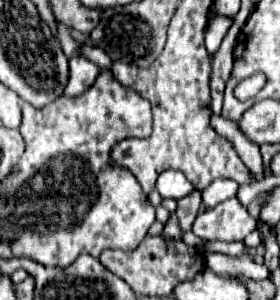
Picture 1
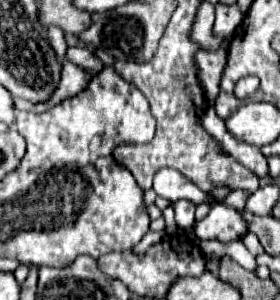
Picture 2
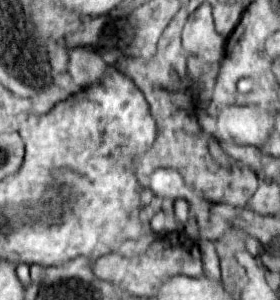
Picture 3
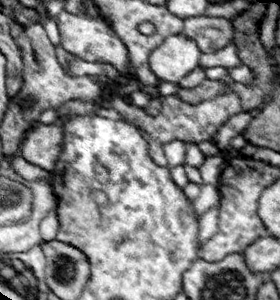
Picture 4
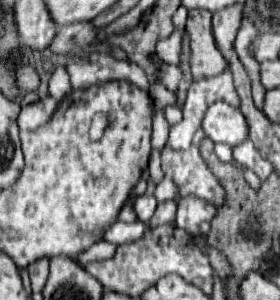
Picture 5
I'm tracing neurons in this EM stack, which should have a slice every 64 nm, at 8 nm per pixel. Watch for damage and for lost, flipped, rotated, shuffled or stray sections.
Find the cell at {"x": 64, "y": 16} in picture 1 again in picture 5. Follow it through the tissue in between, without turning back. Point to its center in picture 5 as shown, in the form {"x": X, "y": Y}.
{"x": 36, "y": 30}

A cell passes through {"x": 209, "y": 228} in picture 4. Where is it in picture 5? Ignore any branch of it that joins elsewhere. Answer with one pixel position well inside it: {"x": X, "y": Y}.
{"x": 102, "y": 250}

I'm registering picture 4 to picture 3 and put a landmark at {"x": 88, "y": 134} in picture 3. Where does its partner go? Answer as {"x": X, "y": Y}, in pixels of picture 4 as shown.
{"x": 97, "y": 183}

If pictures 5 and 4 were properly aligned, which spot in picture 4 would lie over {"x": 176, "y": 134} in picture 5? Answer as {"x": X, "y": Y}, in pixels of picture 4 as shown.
{"x": 148, "y": 111}

